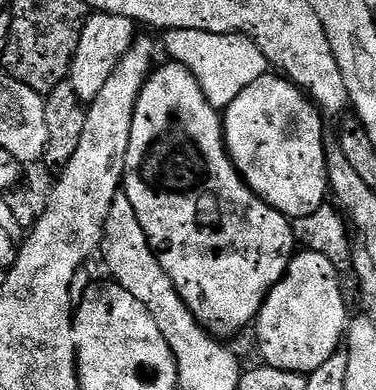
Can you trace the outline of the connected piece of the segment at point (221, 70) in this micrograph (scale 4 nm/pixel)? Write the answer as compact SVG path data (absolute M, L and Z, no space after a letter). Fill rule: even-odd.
M178 29L177 31L164 31L162 47L168 50L167 58L174 63L181 63L202 85L206 99L210 105L217 109L229 107L236 97L246 89L246 85L254 85L263 75L269 74L270 64L268 59L254 45L252 39L244 35L223 35L210 33L198 29Z

